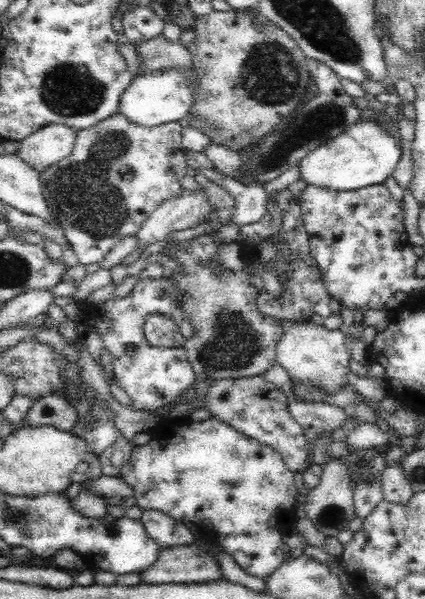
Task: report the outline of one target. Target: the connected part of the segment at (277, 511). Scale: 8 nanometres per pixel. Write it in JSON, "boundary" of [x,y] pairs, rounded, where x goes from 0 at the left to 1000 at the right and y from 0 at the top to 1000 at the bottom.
{"boundary":[[[494,696],[473,703],[449,699],[431,699],[426,703],[398,703],[384,698],[374,710],[348,720],[353,733],[334,743],[315,743],[308,750],[301,770],[285,783],[282,796],[289,798],[304,813],[313,818],[313,833],[320,843],[334,850],[353,850],[381,855],[419,870],[442,873],[456,880],[459,888],[487,902],[511,905],[527,918],[532,918],[553,935],[555,940],[584,960],[595,960],[612,967],[631,965],[649,947],[659,947],[664,940],[682,935],[682,915],[668,907],[668,890],[680,890],[694,885],[694,846],[699,831],[699,815],[692,810],[689,786],[671,775],[666,763],[645,753],[638,746],[605,738],[600,733],[588,733],[584,728],[558,721],[553,715],[536,711],[534,706],[520,705],[504,696]]]}

